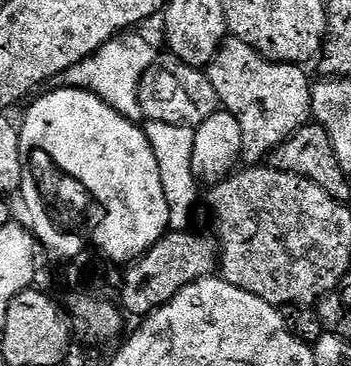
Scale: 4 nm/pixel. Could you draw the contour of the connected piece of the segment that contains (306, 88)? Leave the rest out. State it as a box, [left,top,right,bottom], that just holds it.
[208,37,312,165]

